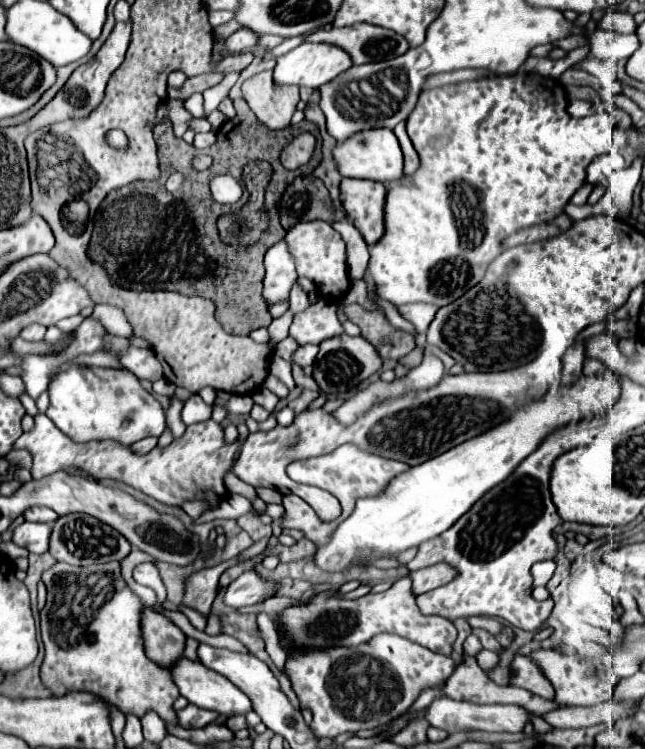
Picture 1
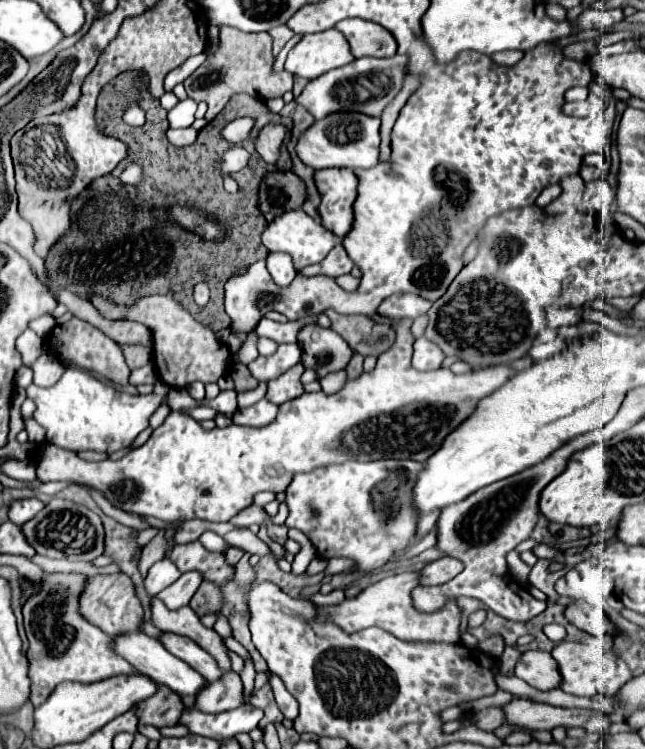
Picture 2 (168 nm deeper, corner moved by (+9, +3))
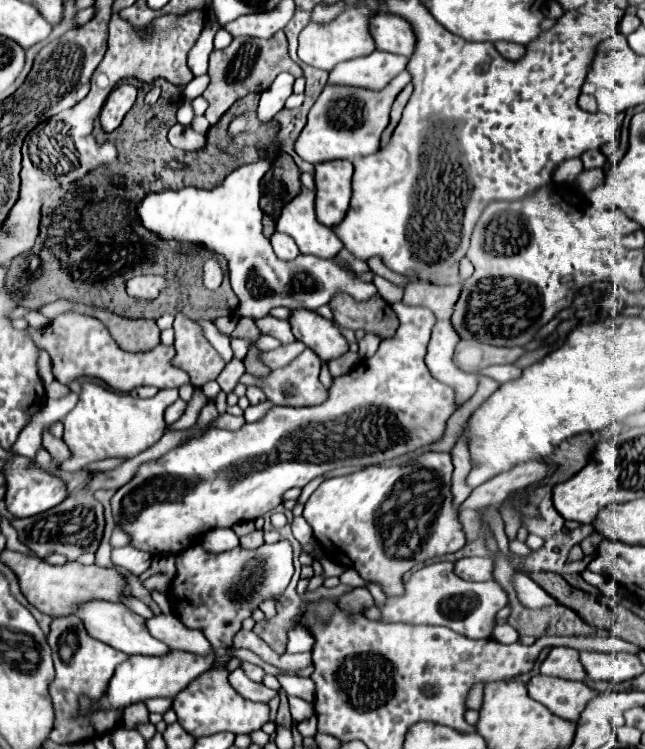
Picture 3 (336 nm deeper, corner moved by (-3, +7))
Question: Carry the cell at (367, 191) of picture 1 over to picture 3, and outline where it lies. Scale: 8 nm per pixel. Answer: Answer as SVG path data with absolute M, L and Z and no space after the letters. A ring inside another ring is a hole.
M332 160L316 166L316 216L324 226L338 226L352 198L354 166L348 160Z

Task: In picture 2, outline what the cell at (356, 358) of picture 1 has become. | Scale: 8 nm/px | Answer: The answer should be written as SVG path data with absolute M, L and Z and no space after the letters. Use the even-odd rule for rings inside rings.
M306 324L300 330L298 344L304 352L302 364L316 370L320 378L328 372L336 372L348 366L352 358L352 348L330 328L320 328L318 324Z

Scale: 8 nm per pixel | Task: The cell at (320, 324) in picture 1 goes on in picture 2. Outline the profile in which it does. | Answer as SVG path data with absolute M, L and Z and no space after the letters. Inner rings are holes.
M316 316L304 318L304 320L296 320L296 322L286 322L286 324L262 318L258 322L258 328L254 328L254 332L258 332L258 336L266 336L266 338L278 342L278 344L284 344L284 342L296 342L298 330L304 324L314 324L314 322L316 322Z

